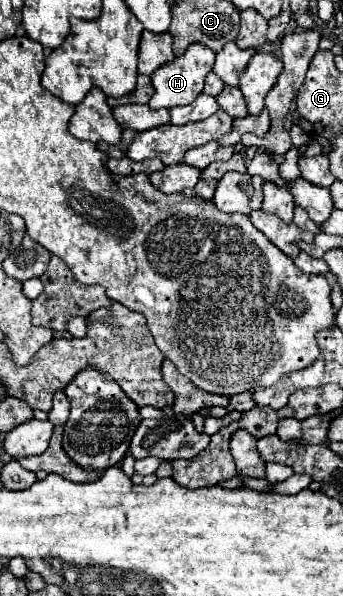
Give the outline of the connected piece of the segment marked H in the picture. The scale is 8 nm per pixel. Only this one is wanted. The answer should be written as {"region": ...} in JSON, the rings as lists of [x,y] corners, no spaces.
{"region":[[[192,43],[184,55],[176,57],[174,61],[162,65],[152,73],[152,85],[154,85],[154,95],[150,97],[148,105],[152,109],[170,109],[176,105],[188,105],[192,103],[204,89],[204,79],[214,67],[214,51],[206,47],[204,43]]]}

